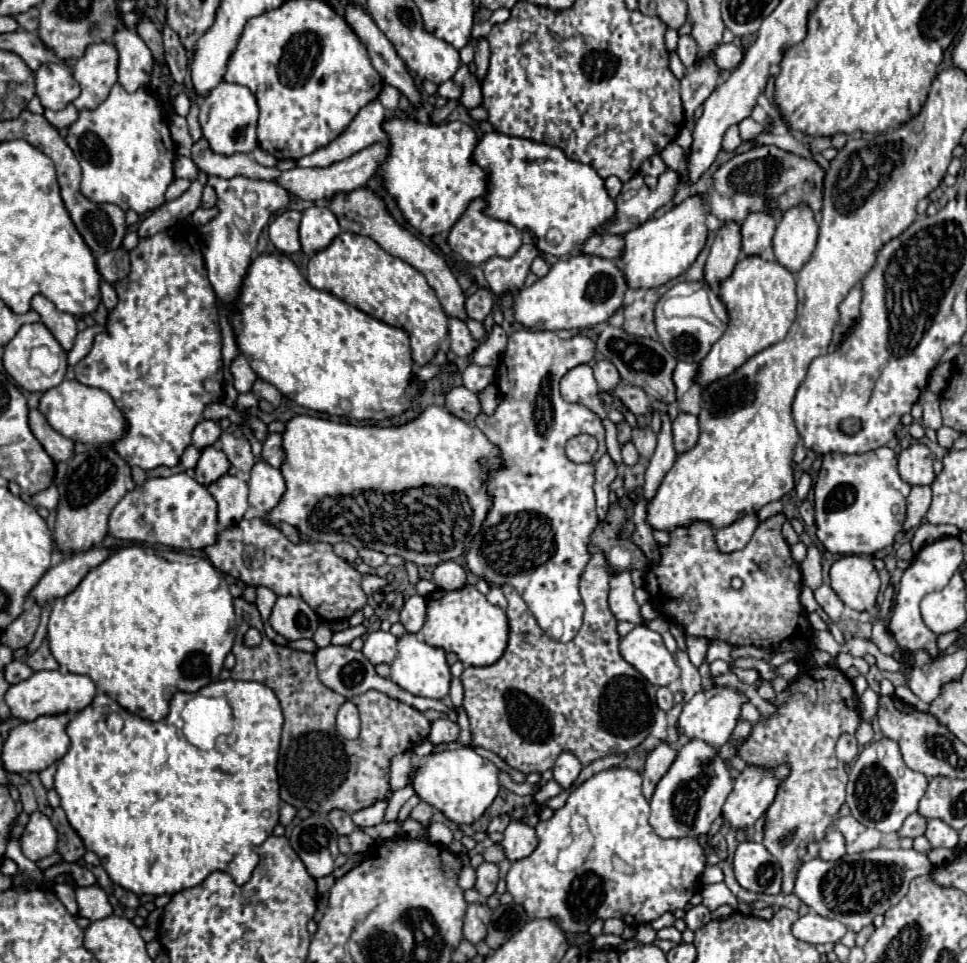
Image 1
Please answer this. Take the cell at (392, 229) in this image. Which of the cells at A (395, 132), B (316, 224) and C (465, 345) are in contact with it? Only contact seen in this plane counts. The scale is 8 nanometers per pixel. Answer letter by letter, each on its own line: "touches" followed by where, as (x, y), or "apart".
A: touches (411, 229)
B: touches (336, 218)
C: touches (456, 317)

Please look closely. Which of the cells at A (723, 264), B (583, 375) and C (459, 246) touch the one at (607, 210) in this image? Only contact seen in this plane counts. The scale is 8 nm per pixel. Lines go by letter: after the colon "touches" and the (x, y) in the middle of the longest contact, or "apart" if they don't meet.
A: apart
B: apart
C: touches (499, 219)

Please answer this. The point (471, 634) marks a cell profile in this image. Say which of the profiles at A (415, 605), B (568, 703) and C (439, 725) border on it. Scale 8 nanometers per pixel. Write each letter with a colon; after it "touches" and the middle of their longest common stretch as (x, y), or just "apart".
A: touches (425, 615)
B: touches (504, 648)
C: apart

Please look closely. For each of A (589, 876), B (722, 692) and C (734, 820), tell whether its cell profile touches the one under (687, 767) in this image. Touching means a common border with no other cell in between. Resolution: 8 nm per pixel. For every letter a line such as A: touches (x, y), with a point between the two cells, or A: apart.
A: touches (658, 834)
B: touches (704, 741)
C: touches (727, 798)

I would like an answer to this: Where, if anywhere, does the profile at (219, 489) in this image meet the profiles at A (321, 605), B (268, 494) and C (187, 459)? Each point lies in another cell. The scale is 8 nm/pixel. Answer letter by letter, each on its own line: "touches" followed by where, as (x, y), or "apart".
A: touches (232, 524)
B: touches (247, 491)
C: apart

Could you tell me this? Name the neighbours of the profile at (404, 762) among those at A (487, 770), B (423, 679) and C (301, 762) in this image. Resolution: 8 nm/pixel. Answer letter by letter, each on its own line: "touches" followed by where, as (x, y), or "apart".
A: touches (412, 769)
B: apart
C: touches (390, 766)

